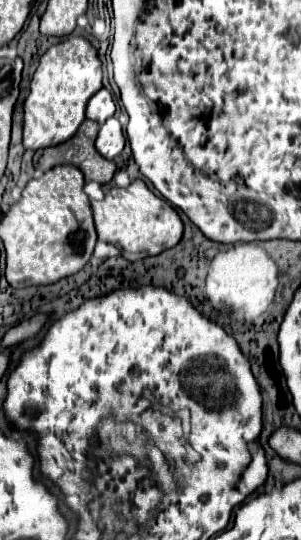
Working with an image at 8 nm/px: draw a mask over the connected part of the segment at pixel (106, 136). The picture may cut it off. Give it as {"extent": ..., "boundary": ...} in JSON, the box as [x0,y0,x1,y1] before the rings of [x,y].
{"extent":[97,118,125,160],"boundary":[[[109,118],[105,124],[101,124],[101,130],[99,130],[99,136],[97,136],[97,150],[101,156],[113,160],[115,156],[119,156],[125,148],[125,134],[123,134],[123,128],[119,124],[117,118]]]}

